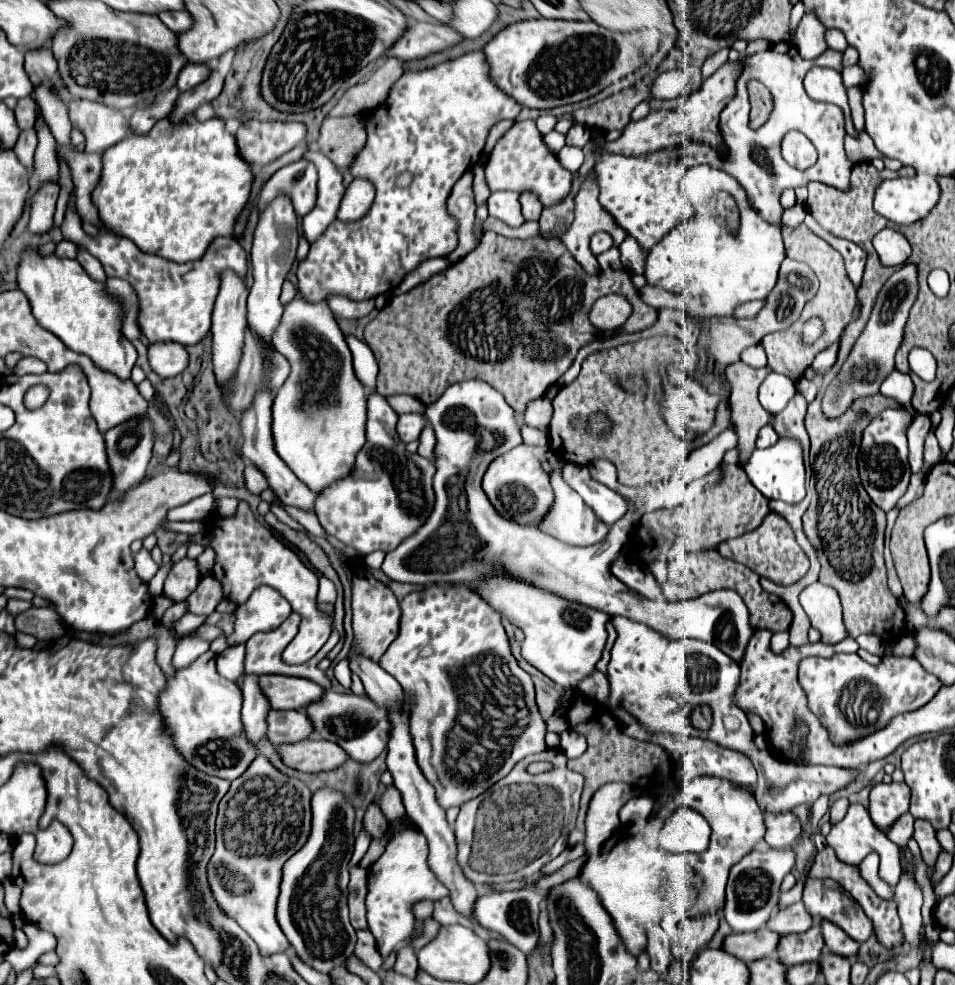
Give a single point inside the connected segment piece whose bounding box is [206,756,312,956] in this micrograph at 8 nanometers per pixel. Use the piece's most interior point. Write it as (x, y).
(257, 830)

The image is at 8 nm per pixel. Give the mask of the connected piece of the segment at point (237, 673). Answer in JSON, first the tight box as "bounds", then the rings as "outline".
{"bounds":[216,644,246,680],"outline":[[[244,644],[226,648],[216,660],[218,672],[226,680],[238,680],[240,676],[244,676],[244,658],[246,658],[246,646]]]}

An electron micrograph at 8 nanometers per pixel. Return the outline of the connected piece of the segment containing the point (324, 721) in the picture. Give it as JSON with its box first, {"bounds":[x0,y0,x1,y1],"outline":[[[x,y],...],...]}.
{"bounds":[306,690,390,762],"outline":[[[328,690],[322,700],[316,704],[310,704],[306,708],[308,716],[312,718],[314,724],[314,734],[312,738],[316,740],[330,740],[338,746],[342,746],[352,760],[356,762],[372,762],[378,758],[386,746],[388,746],[388,736],[390,736],[390,712],[384,706],[376,706],[372,698],[368,696],[358,696],[354,692],[348,694],[338,694]]]}

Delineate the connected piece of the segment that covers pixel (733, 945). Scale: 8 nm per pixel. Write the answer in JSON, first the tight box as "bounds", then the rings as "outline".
{"bounds":[722,928,780,964],"outline":[[[764,928],[746,934],[732,934],[724,940],[722,948],[748,964],[766,956],[776,956],[778,942],[780,942],[780,934]]]}

